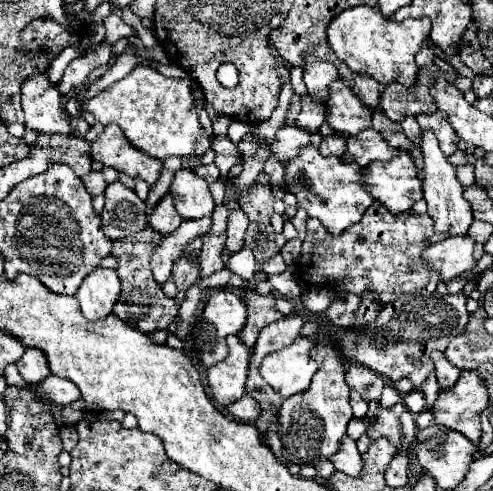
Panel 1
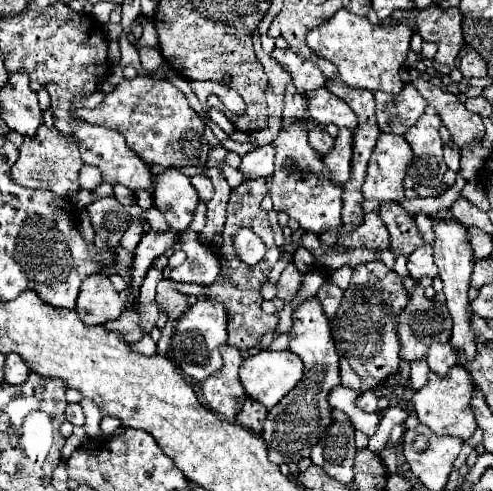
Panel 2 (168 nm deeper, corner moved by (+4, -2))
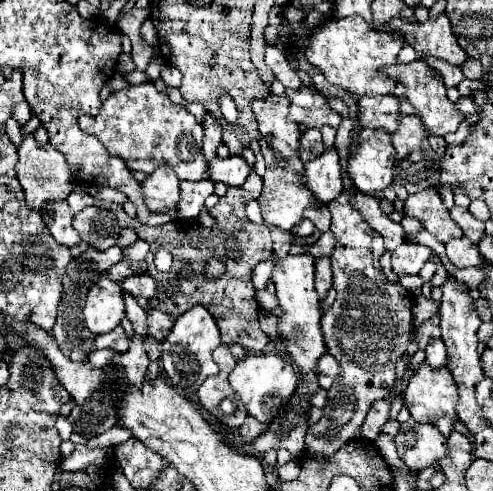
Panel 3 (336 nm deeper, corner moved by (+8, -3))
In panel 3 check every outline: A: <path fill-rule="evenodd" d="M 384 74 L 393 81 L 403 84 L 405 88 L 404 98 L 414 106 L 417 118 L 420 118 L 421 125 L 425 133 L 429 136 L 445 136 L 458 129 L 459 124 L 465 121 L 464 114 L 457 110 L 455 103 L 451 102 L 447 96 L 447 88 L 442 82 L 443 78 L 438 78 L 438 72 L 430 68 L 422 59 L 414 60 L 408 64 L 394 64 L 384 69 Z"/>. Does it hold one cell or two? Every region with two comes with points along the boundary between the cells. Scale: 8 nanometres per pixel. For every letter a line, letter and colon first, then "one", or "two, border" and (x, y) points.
A: one

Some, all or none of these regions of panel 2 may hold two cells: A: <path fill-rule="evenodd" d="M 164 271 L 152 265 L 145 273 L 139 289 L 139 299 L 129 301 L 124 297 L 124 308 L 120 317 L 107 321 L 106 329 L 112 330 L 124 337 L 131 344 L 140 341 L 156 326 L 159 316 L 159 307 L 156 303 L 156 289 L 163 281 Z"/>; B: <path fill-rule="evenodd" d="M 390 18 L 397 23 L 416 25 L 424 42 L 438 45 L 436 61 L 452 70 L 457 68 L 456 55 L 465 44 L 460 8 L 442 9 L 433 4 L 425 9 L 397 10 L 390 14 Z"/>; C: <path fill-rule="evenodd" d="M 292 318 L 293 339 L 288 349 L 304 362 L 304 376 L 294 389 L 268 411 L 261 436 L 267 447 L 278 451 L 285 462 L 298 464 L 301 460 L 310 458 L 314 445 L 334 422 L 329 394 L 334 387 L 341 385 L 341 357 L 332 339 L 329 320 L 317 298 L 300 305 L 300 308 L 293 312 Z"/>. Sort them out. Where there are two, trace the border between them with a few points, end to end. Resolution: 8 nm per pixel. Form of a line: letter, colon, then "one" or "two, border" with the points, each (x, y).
A: two, border (139, 299), (140, 326), (145, 334)
B: one
C: one

